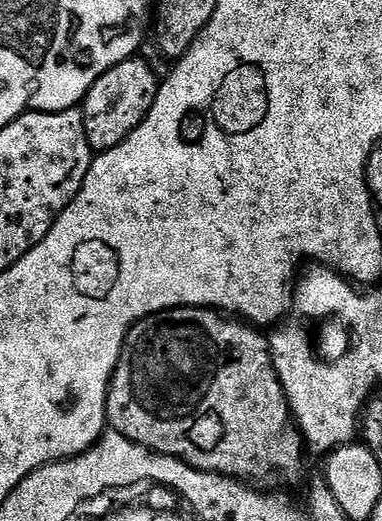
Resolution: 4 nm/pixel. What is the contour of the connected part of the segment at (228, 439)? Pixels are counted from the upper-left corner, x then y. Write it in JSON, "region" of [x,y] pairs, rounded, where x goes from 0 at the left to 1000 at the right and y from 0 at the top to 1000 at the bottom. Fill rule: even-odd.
{"region":[[[445,591],[437,599],[414,599],[398,607],[377,607],[372,614],[361,614],[338,633],[338,641],[322,658],[317,672],[317,687],[301,704],[301,716],[291,722],[291,735],[280,741],[280,812],[304,829],[314,829],[327,841],[338,841],[348,848],[359,848],[369,856],[380,856],[393,868],[408,868],[424,875],[450,875],[474,887],[484,887],[495,894],[505,894],[529,906],[565,906],[581,914],[613,914],[618,921],[654,925],[668,933],[699,933],[688,929],[772,929],[793,914],[793,860],[798,862],[798,846],[775,816],[767,812],[762,797],[762,781],[751,775],[751,758],[730,731],[730,720],[720,708],[720,697],[709,685],[709,655],[696,643],[686,645],[675,628],[660,626],[644,618],[628,618],[615,610],[597,610],[586,601],[563,597],[560,591]]]}

